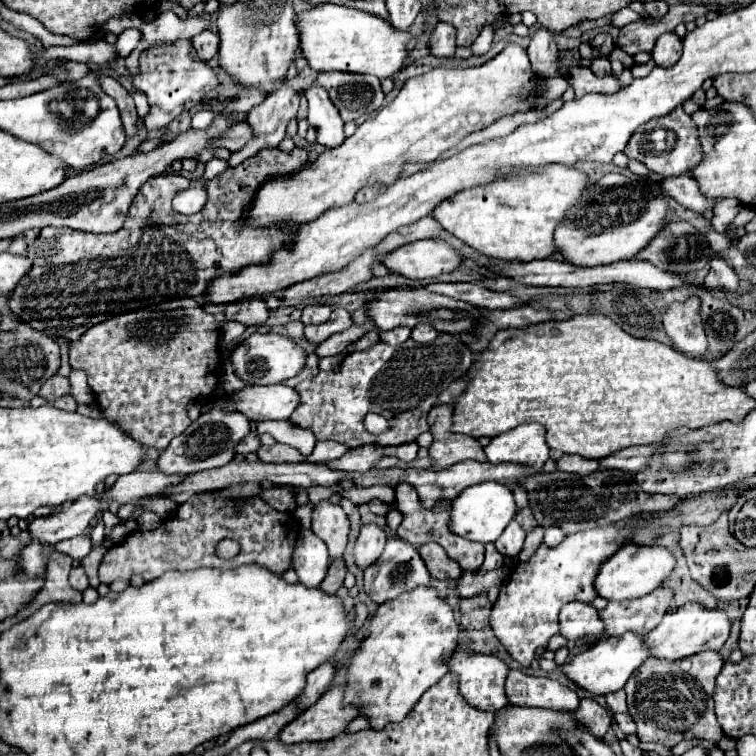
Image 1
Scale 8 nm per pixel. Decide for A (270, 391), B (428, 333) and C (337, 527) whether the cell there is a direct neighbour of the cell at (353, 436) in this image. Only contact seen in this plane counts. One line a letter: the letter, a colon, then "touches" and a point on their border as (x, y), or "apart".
A: touches (298, 404)
B: touches (422, 342)
C: apart

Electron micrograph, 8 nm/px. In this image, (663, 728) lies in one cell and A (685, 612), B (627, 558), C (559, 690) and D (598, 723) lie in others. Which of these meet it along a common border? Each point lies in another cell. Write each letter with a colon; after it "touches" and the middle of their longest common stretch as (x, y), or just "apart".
A: touches (684, 657)
B: apart
C: apart
D: apart

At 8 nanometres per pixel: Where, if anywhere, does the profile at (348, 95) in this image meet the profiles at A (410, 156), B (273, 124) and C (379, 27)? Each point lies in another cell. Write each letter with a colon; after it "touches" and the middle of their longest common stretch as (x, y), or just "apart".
A: touches (375, 111)
B: apart
C: touches (350, 72)

